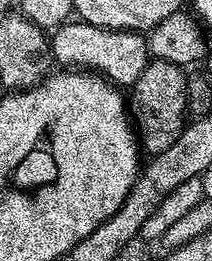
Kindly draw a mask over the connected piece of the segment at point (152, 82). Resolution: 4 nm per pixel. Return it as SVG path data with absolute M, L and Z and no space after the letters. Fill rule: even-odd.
M151 60L140 79L128 93L128 112L136 126L136 136L143 150L153 155L172 147L188 124L186 115L186 79L183 66L170 61Z

